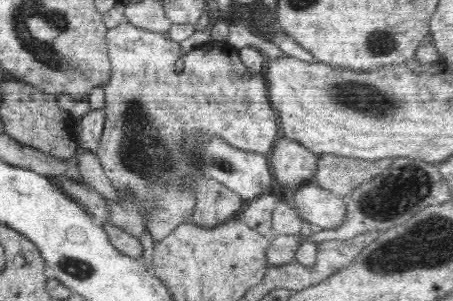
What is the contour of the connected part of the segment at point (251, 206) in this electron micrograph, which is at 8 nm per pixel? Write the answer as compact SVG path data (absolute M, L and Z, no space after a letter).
M274 193L262 194L245 203L238 217L250 229L272 239L272 212L278 198Z

